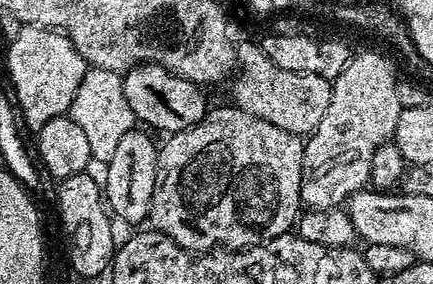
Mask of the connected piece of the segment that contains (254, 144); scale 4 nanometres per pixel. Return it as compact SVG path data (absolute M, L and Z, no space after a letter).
M235 106L228 108L216 108L204 113L203 118L184 132L173 132L167 137L164 146L159 149L159 160L157 162L156 185L153 190L152 209L150 224L155 231L166 234L179 248L185 248L187 252L193 254L203 254L216 249L220 250L247 250L264 244L268 240L273 240L279 236L289 235L293 231L298 219L298 213L302 208L300 198L300 183L304 173L304 140L294 135L292 132L282 130L274 126L268 120L258 118L246 110Z

